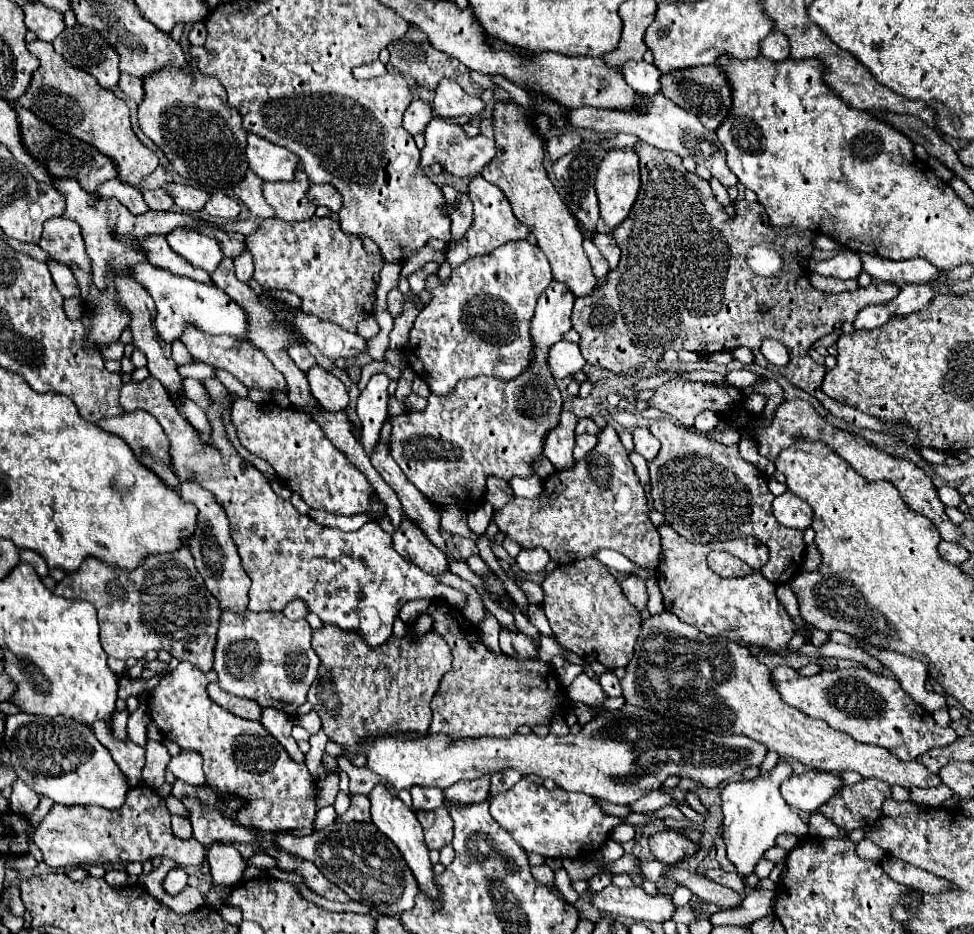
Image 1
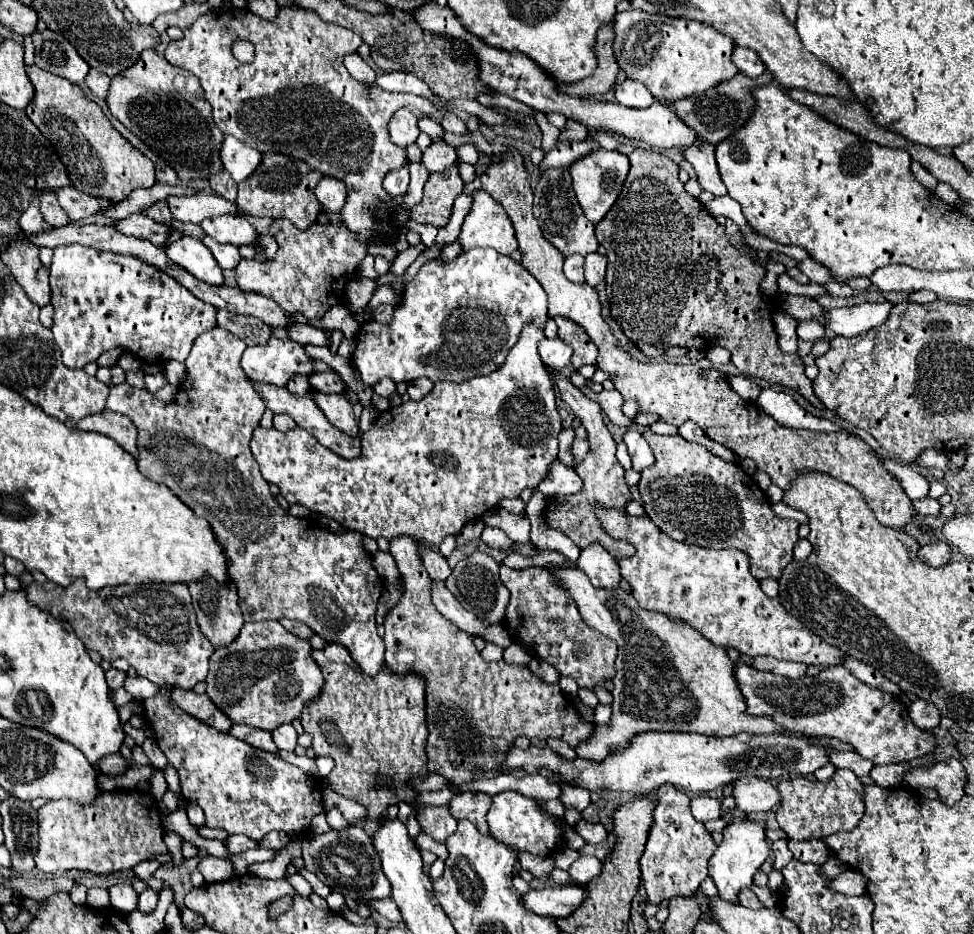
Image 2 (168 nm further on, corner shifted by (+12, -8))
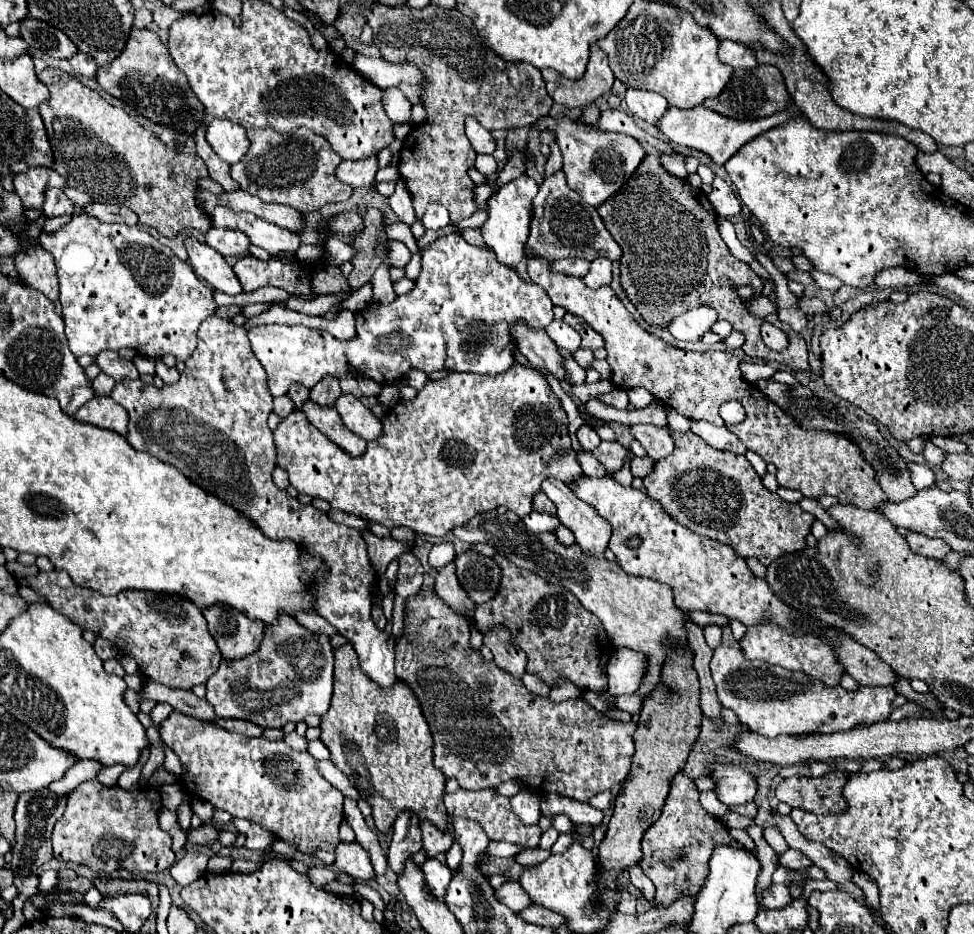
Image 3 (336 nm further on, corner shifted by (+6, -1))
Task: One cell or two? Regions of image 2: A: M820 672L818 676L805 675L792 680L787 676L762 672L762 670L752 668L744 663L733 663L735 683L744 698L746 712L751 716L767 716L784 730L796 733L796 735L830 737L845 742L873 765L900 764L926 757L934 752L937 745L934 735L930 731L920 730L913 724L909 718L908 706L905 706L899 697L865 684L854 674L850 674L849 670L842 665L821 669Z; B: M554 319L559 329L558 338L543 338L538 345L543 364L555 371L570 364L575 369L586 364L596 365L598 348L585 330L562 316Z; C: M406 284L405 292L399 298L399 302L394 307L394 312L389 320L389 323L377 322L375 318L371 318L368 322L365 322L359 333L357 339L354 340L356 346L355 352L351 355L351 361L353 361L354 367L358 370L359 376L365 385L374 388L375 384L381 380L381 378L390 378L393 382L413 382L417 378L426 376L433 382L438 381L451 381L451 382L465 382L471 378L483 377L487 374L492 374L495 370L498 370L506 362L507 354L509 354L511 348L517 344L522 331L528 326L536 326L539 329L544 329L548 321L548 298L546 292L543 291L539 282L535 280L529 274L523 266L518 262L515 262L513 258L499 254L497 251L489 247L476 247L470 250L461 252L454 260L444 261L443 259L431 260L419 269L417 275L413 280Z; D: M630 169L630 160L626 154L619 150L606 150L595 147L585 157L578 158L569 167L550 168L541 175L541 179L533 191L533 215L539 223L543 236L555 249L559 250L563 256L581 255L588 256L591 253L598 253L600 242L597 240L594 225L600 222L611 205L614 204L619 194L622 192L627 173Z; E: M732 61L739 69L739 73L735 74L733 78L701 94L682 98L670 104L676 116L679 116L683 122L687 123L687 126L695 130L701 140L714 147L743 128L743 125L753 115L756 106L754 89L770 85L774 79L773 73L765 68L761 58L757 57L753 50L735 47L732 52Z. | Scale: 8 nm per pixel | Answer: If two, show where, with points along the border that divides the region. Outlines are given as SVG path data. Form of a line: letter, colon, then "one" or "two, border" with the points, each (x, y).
A: one
B: two, border (558, 338), (560, 337), (572, 349), (571, 363)
C: one
D: two, border (568, 167), (574, 196), (584, 215), (593, 225)
E: two, border (766, 69), (756, 77), (751, 77), (741, 71), (739, 72)

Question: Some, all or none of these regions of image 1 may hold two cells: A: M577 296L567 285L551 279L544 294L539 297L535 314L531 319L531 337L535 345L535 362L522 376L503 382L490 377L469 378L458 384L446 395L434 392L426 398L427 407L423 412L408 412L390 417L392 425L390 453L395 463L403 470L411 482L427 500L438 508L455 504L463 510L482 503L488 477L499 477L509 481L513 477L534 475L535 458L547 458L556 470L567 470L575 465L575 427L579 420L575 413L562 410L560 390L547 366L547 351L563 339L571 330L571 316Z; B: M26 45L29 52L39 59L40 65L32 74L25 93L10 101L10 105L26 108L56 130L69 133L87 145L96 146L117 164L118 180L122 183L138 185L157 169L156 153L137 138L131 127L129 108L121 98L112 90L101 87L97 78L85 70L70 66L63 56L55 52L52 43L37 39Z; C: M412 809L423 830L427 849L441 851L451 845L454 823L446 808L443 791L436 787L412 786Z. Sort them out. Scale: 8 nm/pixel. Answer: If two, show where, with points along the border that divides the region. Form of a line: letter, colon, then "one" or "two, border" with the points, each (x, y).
A: two, border (562, 410), (558, 421), (543, 438), (542, 456)
B: one
C: two, border (445, 805), (431, 810), (417, 809), (414, 811)

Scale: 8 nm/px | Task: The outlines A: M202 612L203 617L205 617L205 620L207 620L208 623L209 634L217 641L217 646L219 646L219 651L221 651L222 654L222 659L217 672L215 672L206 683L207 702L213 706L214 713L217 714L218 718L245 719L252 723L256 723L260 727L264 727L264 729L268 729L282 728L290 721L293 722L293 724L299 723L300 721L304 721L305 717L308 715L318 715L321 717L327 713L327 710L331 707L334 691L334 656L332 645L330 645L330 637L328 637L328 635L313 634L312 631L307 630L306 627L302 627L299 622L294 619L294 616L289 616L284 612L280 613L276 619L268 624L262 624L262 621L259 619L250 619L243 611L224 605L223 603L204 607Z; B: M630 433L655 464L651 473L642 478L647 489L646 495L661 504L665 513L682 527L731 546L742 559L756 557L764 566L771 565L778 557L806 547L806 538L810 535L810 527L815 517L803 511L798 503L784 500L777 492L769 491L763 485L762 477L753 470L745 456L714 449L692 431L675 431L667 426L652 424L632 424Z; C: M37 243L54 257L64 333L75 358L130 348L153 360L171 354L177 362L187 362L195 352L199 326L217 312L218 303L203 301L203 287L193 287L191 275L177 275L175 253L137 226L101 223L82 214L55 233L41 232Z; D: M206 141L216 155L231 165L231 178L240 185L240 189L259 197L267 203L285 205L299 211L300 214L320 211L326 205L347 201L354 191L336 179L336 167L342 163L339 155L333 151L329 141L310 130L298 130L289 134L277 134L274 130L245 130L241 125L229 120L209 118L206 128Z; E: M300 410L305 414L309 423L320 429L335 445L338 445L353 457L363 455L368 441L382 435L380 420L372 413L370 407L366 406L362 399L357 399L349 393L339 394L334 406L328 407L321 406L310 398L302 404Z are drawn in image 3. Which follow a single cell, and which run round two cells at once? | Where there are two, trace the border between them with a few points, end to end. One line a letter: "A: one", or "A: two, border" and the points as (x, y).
A: two, border (264, 624), (262, 639), (254, 651), (240, 658), (222, 658)
B: two, border (668, 428), (667, 432), (673, 443), (672, 450), (669, 454), (654, 461)
C: one
D: two, border (246, 130), (249, 141), (248, 151), (241, 160), (231, 165)
E: two, border (334, 405), (342, 422), (367, 441)

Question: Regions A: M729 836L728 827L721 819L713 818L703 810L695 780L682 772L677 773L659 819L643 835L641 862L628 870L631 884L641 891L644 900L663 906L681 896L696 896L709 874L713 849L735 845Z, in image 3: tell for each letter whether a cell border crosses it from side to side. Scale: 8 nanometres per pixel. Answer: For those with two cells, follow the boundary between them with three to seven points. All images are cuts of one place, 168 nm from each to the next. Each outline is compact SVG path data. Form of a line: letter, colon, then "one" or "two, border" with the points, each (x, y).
A: two, border (639, 865), (655, 888), (653, 902)

